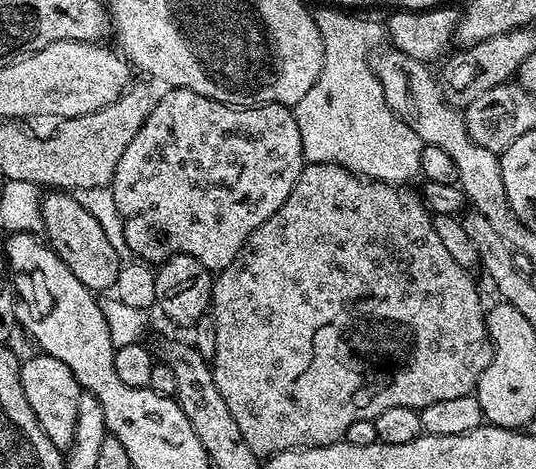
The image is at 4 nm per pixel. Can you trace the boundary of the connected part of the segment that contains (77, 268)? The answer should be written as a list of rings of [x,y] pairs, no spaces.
[[[69,192],[48,194],[51,195],[48,198],[46,195],[41,202],[42,233],[51,249],[67,265],[69,272],[73,272],[73,276],[77,276],[77,280],[85,284],[85,288],[89,288],[92,292],[110,291],[117,280],[121,255],[113,248],[113,244],[109,244],[101,224],[97,224],[97,219],[85,208],[81,208],[78,197]]]

